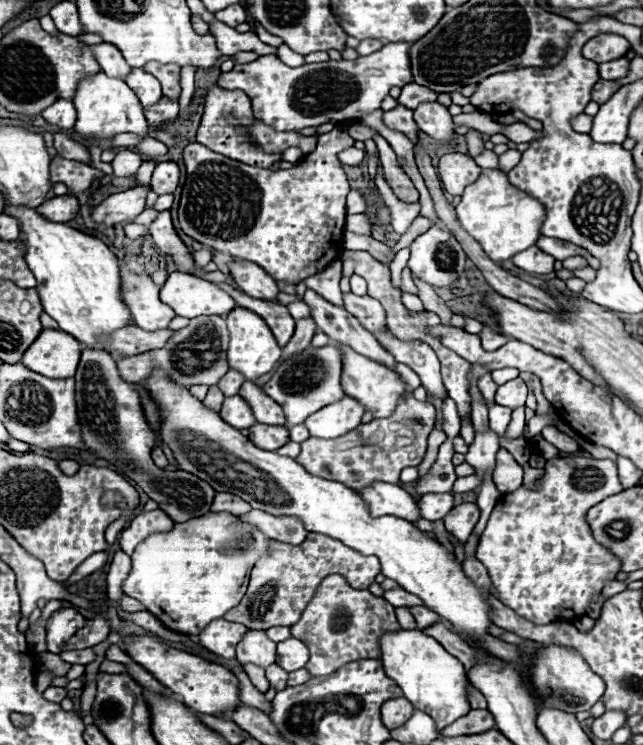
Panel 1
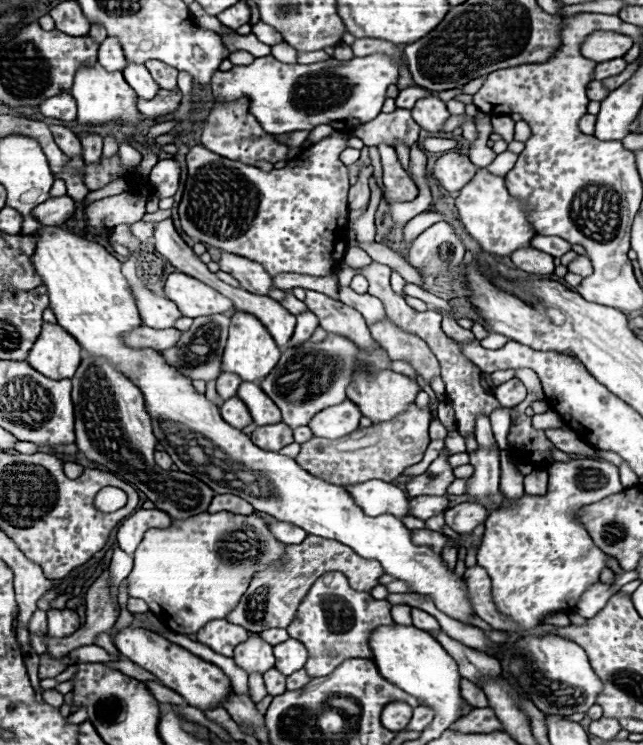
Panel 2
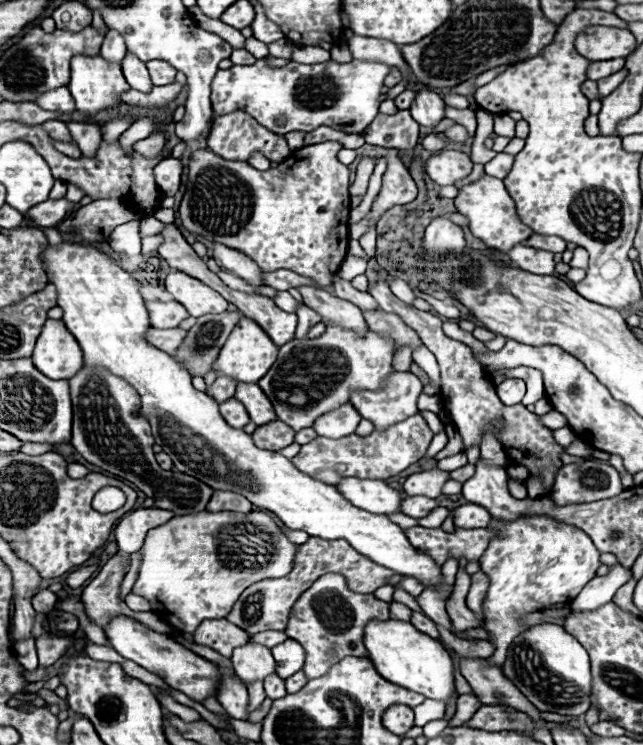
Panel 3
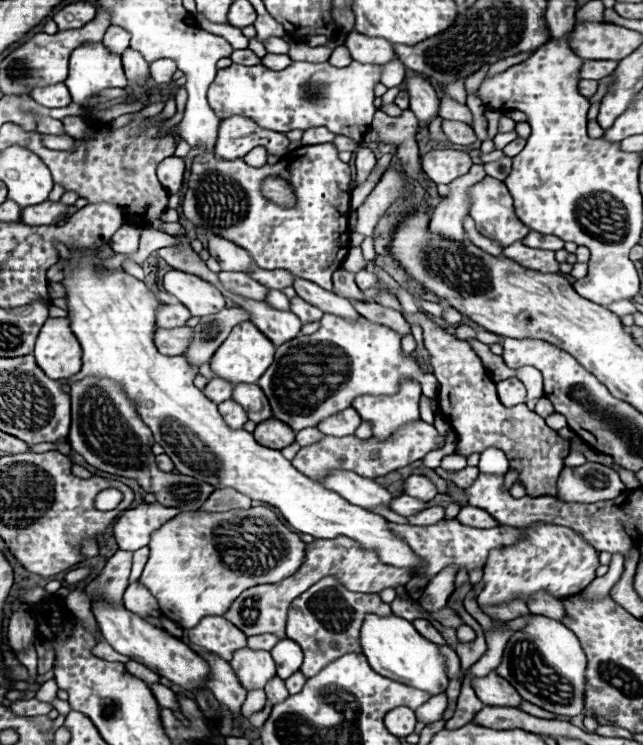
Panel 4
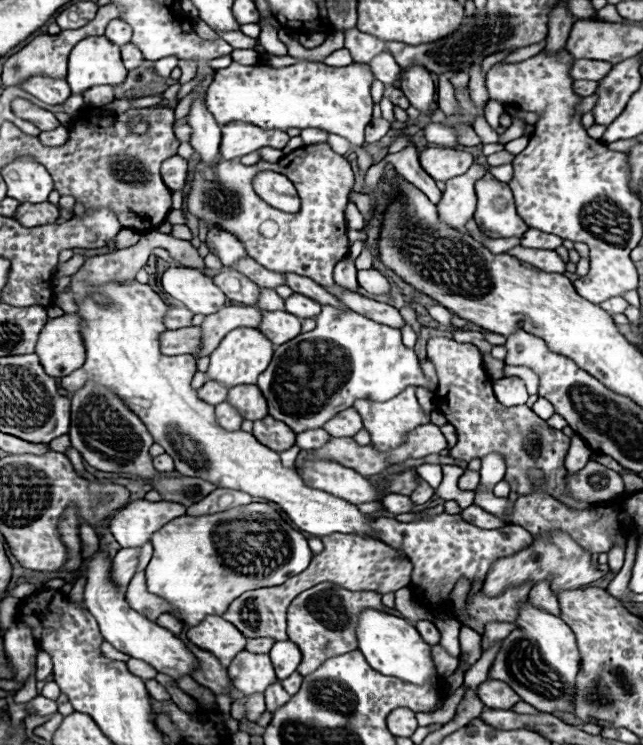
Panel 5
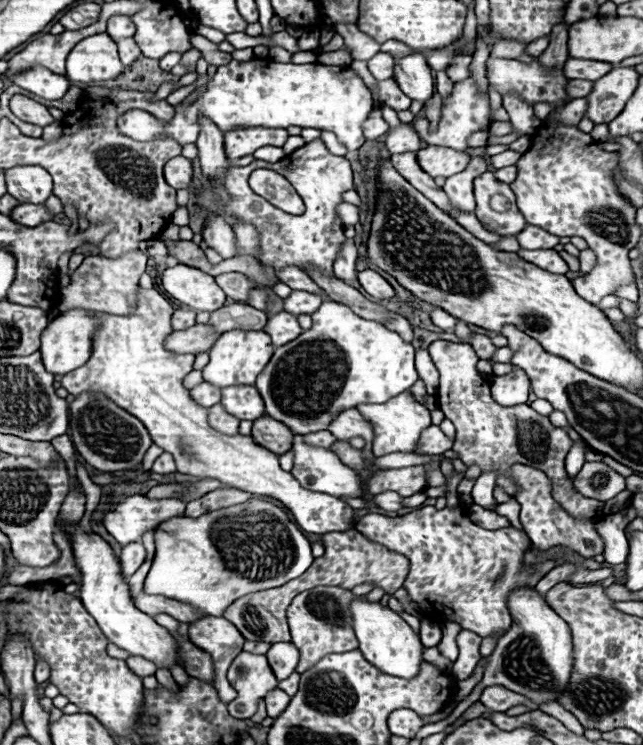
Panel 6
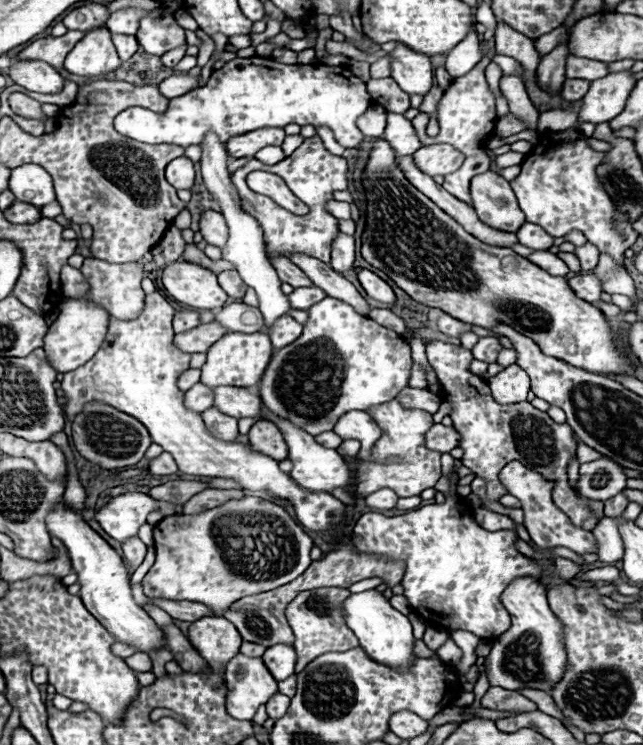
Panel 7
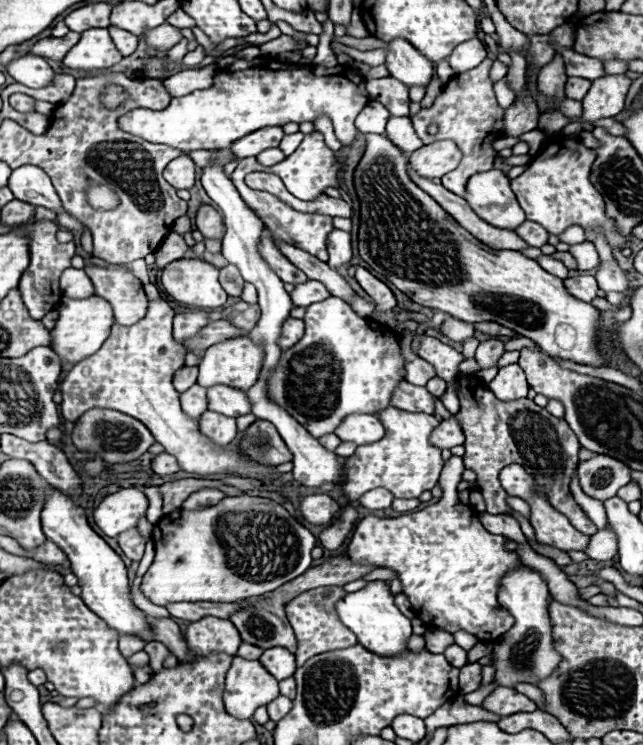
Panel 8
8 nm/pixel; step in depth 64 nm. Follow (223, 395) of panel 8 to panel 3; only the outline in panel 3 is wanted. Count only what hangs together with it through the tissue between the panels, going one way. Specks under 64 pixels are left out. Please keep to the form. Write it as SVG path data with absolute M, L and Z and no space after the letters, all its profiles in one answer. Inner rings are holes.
M238 384L234 398L244 404L250 420L256 426L262 426L262 424L276 420L276 412L258 384Z

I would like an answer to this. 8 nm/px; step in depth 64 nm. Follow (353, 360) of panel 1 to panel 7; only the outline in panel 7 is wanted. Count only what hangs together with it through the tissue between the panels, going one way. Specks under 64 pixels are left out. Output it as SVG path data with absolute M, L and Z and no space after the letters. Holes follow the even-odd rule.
M390 400L388 404L380 404L366 412L372 414L372 418L380 424L382 436L372 446L370 460L356 458L352 462L354 484L350 486L350 492L356 498L362 498L380 488L390 488L396 492L398 498L408 498L408 496L420 496L426 488L434 488L434 484L442 476L440 452L426 448L426 442L424 442L428 428L432 428L432 424L434 424L432 414L428 414L424 410L406 410L400 406L398 400ZM394 456L398 460L386 462L388 458L394 458Z

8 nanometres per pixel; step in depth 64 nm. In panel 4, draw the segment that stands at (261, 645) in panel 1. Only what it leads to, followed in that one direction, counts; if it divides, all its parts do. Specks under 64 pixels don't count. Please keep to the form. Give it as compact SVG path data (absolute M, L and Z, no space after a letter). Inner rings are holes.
M240 648L240 652L234 652L230 666L246 690L264 688L264 684L276 676L276 664L266 650Z

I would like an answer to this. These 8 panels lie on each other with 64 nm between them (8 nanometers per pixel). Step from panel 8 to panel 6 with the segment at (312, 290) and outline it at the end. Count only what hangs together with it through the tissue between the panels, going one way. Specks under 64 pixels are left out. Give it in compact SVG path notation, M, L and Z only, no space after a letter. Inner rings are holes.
M294 290L286 300L284 300L284 310L290 314L312 314L316 308L322 304L320 294L304 292L304 290Z

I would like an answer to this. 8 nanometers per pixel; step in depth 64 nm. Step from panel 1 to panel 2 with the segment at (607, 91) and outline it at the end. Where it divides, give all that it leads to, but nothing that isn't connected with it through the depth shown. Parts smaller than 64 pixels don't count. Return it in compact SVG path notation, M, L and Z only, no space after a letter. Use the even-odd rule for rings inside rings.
M592 80L592 82L588 84L586 94L588 94L590 100L598 100L598 102L602 102L602 100L608 96L608 92L606 92L604 86L602 86L602 82L598 82L598 80Z

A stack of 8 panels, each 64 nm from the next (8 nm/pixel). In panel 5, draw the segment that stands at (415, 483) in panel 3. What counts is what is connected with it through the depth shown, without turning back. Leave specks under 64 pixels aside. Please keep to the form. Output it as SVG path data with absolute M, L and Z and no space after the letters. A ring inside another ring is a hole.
M422 480L422 484L416 488L416 492L412 492L410 500L412 500L412 504L424 504L424 502L428 502L432 498L432 494L434 494L434 490Z

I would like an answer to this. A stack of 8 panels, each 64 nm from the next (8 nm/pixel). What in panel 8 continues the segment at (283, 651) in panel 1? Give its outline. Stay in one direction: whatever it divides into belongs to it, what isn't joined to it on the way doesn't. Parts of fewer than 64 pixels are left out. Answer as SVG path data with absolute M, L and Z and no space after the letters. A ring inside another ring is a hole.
M270 648L264 650L264 654L260 656L260 664L276 678L276 680L284 680L290 678L296 670L296 662L294 662L294 654L288 652L286 648Z

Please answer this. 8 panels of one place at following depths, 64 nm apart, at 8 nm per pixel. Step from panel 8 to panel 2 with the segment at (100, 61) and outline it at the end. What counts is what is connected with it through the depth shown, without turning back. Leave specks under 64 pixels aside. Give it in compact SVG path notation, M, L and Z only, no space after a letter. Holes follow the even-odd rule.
M98 62L94 66L78 66L70 94L78 102L78 122L80 124L120 124L120 126L138 126L140 112L136 108L136 92L126 84L122 72L106 72Z

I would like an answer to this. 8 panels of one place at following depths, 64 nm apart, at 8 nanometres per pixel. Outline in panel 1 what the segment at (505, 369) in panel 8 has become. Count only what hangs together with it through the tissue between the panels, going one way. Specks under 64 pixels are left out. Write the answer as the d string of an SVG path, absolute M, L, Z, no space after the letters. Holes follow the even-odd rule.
M516 378L516 380L510 380L508 384L498 386L496 404L508 406L508 408L514 410L514 408L518 408L518 406L524 406L526 396L528 396L528 388L526 388L524 380L522 380L522 378Z

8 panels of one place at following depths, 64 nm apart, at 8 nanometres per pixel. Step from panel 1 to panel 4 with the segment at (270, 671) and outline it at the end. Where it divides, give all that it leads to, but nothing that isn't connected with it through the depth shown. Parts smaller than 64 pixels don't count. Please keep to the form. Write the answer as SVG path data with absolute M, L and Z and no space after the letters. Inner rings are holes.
M272 678L266 686L264 686L264 690L266 690L266 698L268 698L268 702L274 706L274 704L278 704L278 702L284 702L290 694L288 694L288 690L284 688L284 682L280 680L280 678Z

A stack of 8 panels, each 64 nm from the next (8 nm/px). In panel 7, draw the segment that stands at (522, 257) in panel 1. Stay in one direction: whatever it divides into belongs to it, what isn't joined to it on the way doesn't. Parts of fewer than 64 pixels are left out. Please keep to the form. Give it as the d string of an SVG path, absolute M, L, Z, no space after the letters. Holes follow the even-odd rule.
M546 250L535 251L534 254L528 256L528 260L532 260L534 264L538 264L542 270L546 270L552 276L566 276L570 272L568 266L556 254L550 254Z

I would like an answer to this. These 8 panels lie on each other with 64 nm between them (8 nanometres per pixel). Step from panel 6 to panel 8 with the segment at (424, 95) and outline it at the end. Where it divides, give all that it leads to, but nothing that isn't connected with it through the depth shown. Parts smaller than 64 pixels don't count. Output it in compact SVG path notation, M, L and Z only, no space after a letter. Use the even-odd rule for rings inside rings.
M396 38L386 44L386 68L392 78L408 84L410 88L418 84L426 86L430 82L434 74L434 64L420 52L416 52L416 48L408 44L408 40Z

